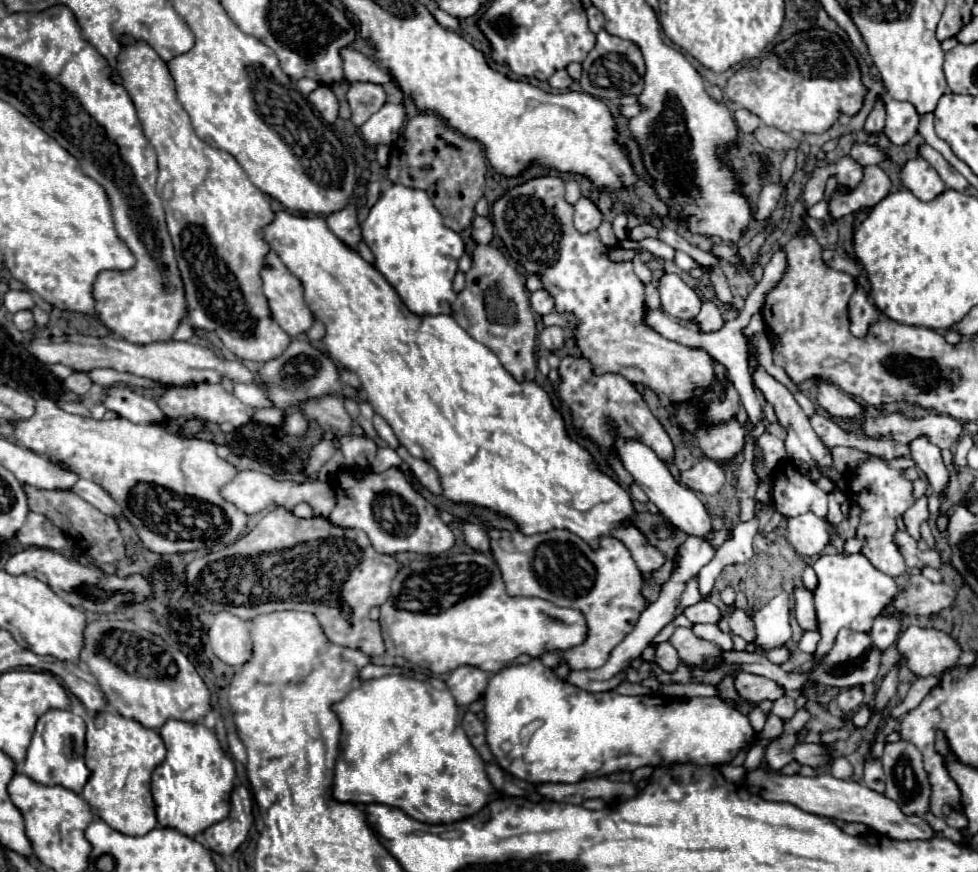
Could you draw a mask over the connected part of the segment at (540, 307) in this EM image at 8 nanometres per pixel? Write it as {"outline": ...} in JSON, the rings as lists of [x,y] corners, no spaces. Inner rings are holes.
{"outline":[[[545,289],[533,291],[531,293],[531,307],[539,315],[549,315],[549,313],[553,313],[553,297]]]}

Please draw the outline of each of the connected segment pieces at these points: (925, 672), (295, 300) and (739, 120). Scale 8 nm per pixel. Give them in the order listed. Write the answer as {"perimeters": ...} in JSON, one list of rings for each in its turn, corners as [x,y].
{"perimeters":[[[[907,627],[899,641],[899,651],[907,659],[907,667],[917,677],[937,677],[941,679],[947,671],[957,667],[961,657],[961,647],[943,631],[935,629],[921,629],[921,627]]],[[[271,251],[267,255],[267,265],[261,271],[261,277],[271,315],[281,329],[291,337],[307,333],[313,325],[313,313],[305,305],[301,281],[297,281],[297,277],[285,269],[285,263],[277,257],[277,253]]],[[[737,109],[735,111],[735,123],[743,133],[753,133],[761,125],[761,119],[747,109]]]]}

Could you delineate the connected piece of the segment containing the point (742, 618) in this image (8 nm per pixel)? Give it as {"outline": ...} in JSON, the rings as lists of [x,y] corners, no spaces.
{"outline":[[[735,609],[735,613],[729,617],[729,627],[731,627],[731,631],[735,631],[735,635],[743,637],[747,643],[753,641],[753,637],[757,637],[757,633],[753,629],[753,617],[741,609]]]}

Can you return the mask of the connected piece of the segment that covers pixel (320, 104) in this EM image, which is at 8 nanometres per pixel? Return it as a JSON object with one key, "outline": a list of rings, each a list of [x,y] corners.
{"outline":[[[325,85],[317,87],[309,95],[309,101],[321,113],[321,117],[327,123],[335,123],[335,119],[339,117],[339,99],[337,99],[337,95],[329,87],[325,87]]]}

